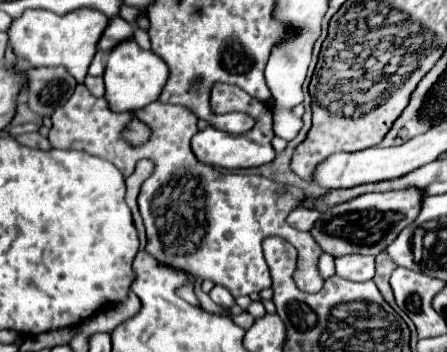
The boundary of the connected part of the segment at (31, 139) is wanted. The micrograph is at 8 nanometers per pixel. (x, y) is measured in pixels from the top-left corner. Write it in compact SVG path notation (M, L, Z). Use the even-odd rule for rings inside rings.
M33 132L33 134L21 134L21 136L17 136L17 142L25 144L25 146L31 146L31 148L41 148L41 150L49 150L49 148L51 148L49 138L41 136L39 132Z

